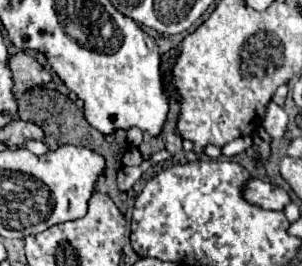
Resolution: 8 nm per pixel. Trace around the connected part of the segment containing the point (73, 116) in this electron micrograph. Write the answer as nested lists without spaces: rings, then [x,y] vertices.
[[[42,86],[30,88],[28,92],[24,92],[18,98],[18,116],[20,116],[20,120],[34,122],[34,124],[42,126],[42,130],[46,134],[44,136],[44,142],[46,142],[46,146],[50,150],[56,150],[60,144],[74,144],[74,146],[90,148],[90,150],[98,152],[100,156],[104,156],[106,168],[104,168],[104,174],[96,182],[96,190],[98,192],[104,192],[104,194],[110,194],[110,198],[116,202],[116,206],[122,212],[126,212],[126,194],[122,194],[118,190],[118,186],[116,186],[116,174],[122,168],[122,156],[128,150],[128,140],[126,140],[126,132],[124,130],[114,130],[112,134],[98,132],[94,126],[90,126],[86,122],[82,110],[68,96],[64,96],[64,94],[56,92],[56,90],[42,88]]]

